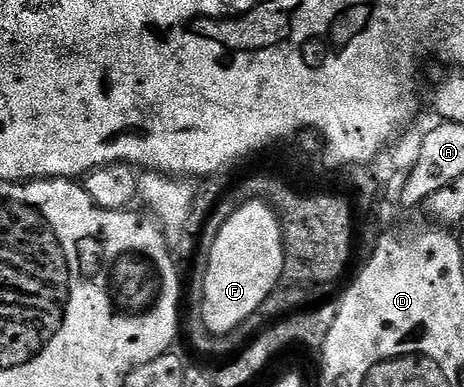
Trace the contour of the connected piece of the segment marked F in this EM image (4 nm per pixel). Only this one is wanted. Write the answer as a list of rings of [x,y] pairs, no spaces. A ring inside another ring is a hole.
[[[248,199],[237,204],[236,210],[222,223],[214,243],[206,250],[208,266],[204,269],[204,298],[200,301],[200,317],[203,328],[214,334],[229,333],[241,325],[281,284],[284,272],[284,232],[280,229],[280,219],[273,206],[263,199]]]

